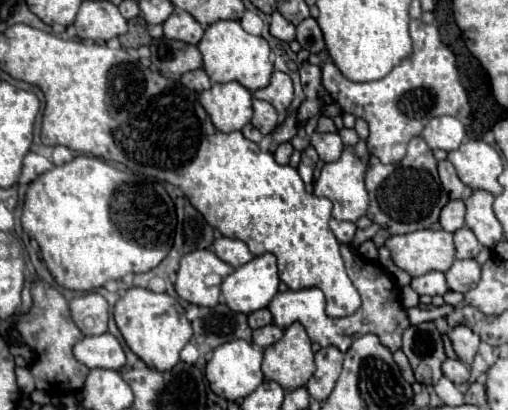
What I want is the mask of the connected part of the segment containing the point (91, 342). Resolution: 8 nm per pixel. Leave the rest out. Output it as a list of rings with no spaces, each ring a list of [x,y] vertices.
[[[110,333],[98,337],[84,337],[74,345],[74,357],[82,361],[86,367],[102,367],[102,369],[122,369],[126,365],[126,355],[118,339]]]

